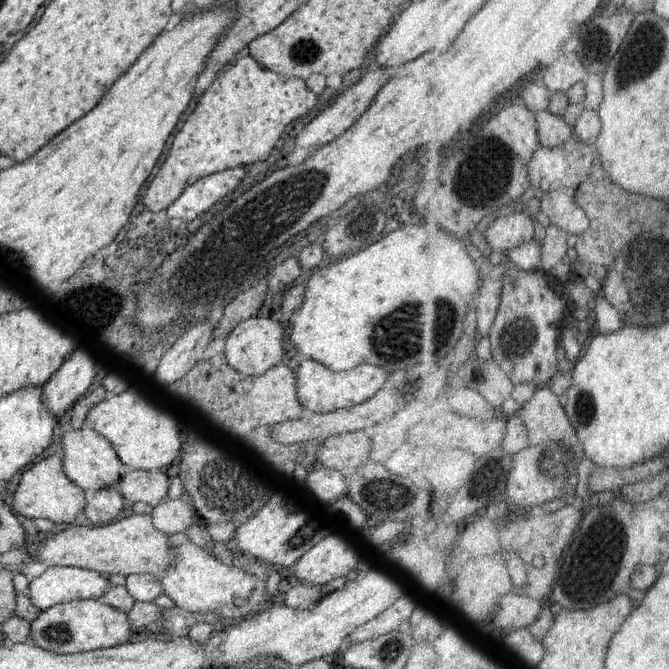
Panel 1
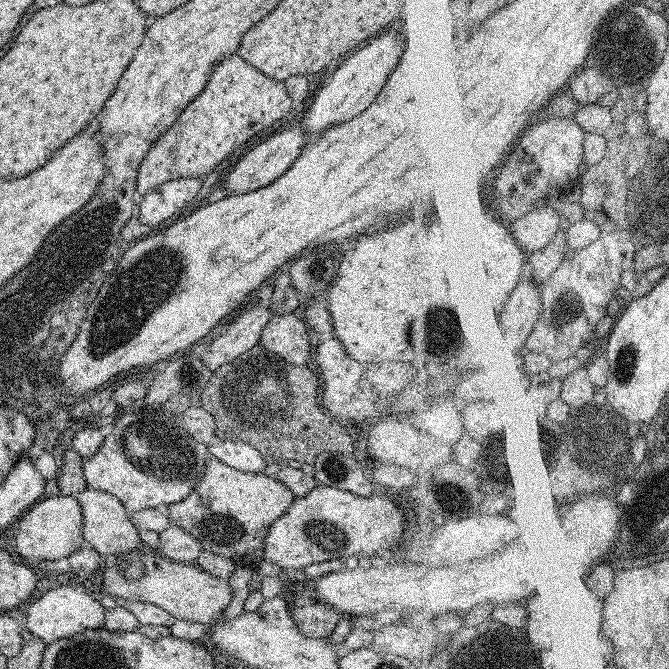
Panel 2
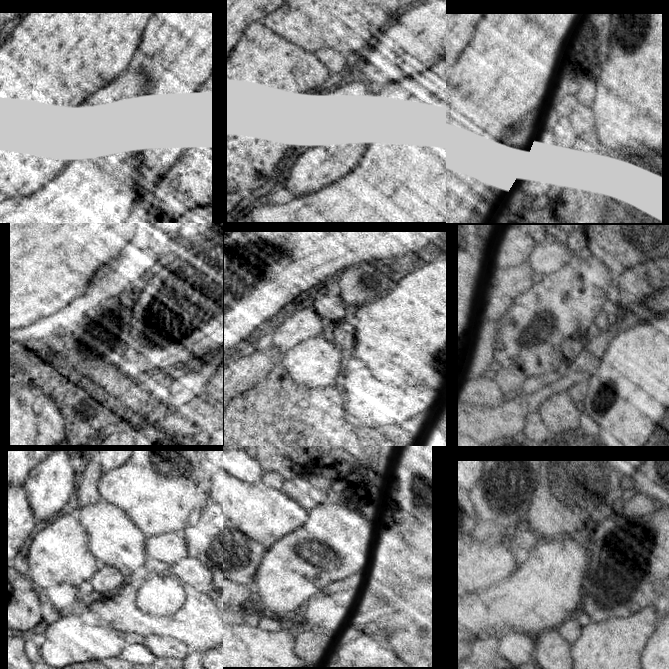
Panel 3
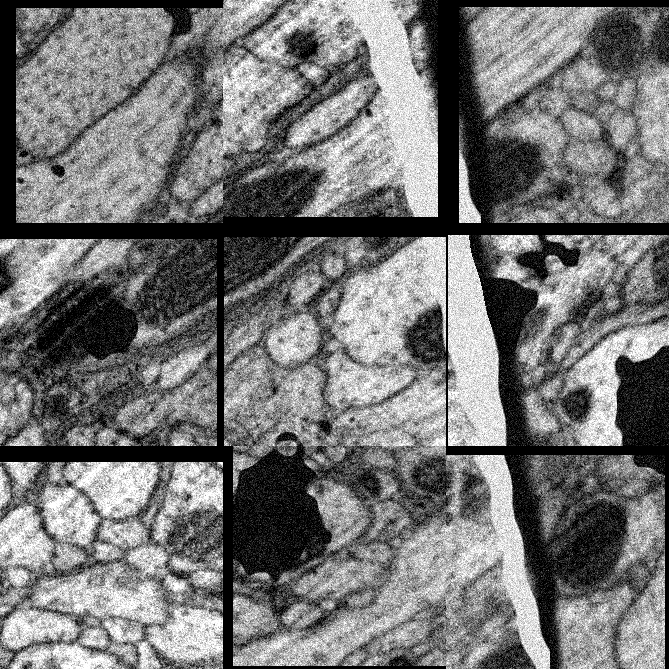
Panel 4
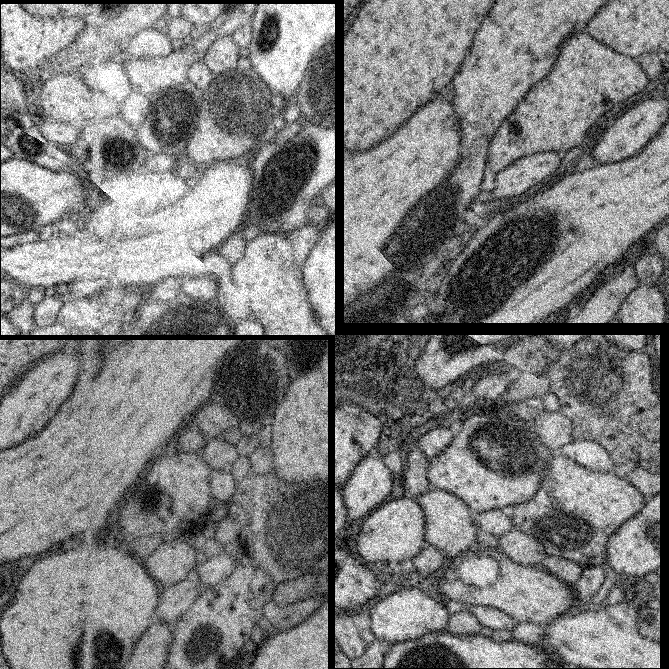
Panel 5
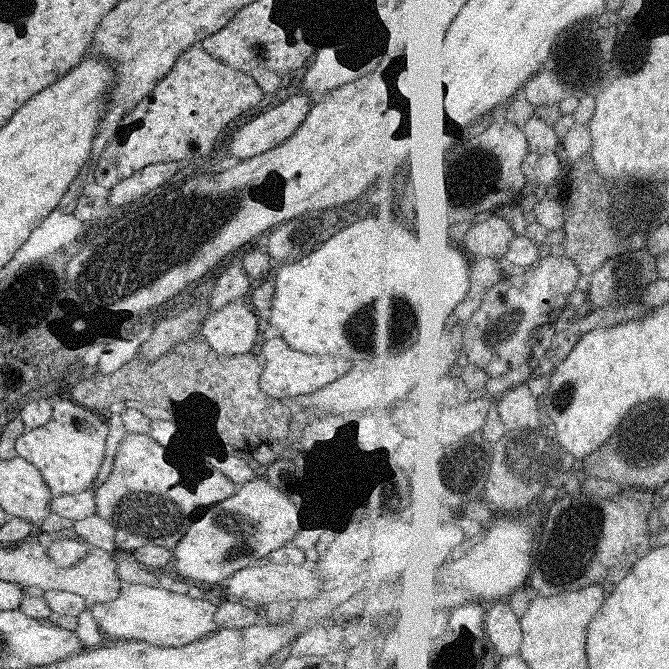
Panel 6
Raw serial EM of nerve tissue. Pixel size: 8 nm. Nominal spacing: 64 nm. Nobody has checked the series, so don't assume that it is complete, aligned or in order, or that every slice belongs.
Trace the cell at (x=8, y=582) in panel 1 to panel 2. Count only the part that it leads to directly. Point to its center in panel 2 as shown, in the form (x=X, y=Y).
(x=6, y=629)

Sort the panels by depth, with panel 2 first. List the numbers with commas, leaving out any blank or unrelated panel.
2, 5, 3, 6, 4, 1

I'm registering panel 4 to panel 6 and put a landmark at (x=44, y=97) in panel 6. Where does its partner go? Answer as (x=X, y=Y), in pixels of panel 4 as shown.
(x=118, y=115)

